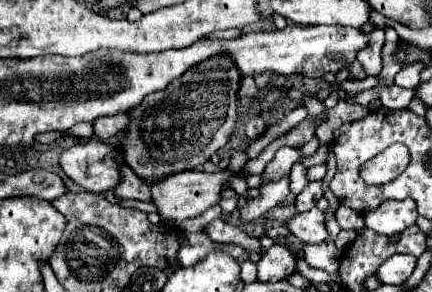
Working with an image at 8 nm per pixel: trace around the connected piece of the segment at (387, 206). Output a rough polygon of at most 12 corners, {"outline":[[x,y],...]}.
{"outline":[[384,201],[364,215],[368,229],[394,235],[416,223],[416,203]]}

